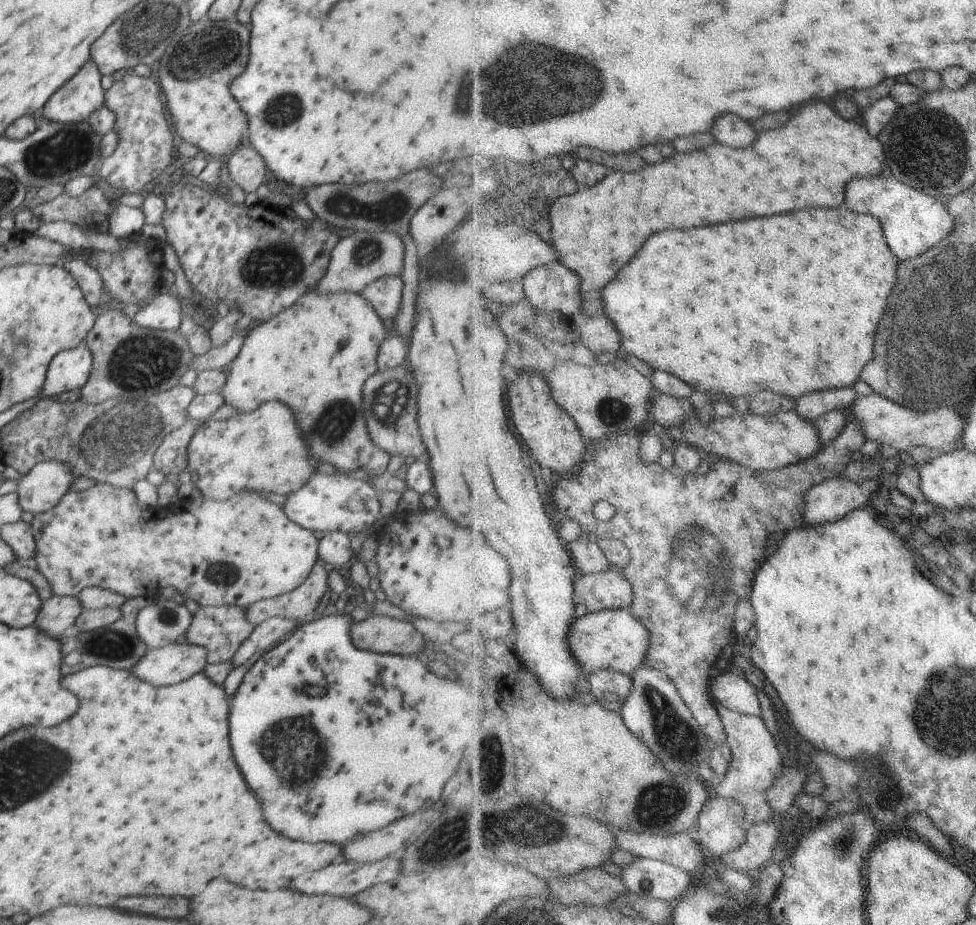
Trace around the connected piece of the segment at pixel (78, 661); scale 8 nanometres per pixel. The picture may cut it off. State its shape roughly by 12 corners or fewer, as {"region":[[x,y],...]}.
{"region":[[129,598],[110,626],[60,637],[62,674],[106,665],[132,671],[147,646]]}

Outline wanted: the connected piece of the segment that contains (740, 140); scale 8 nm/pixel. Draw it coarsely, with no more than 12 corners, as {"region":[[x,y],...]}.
{"region":[[726,114],[714,128],[722,144],[748,148],[760,136],[754,124]]}

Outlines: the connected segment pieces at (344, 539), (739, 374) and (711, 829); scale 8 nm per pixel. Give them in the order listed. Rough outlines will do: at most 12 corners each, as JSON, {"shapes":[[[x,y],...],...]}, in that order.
{"shapes":[[[330,532],[318,556],[329,568],[346,569],[355,559],[352,536]],[[877,216],[666,230],[603,290],[625,356],[721,398],[855,387]],[[717,795],[706,803],[700,842],[716,860],[748,842],[746,805]]]}

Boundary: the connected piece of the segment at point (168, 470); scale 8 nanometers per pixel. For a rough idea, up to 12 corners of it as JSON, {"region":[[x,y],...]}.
{"region":[[186,421],[154,454],[154,470],[176,477],[188,470],[188,444],[205,422]]}

